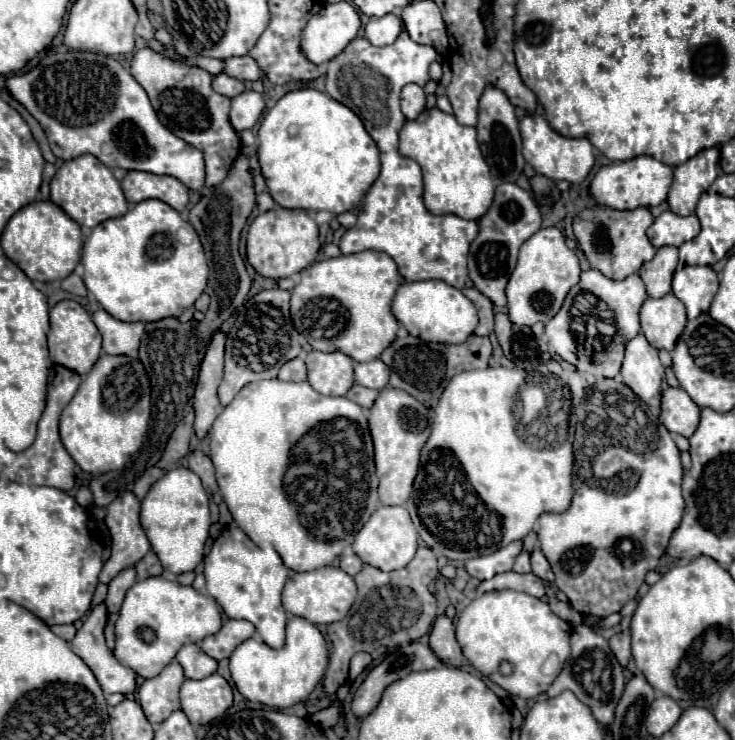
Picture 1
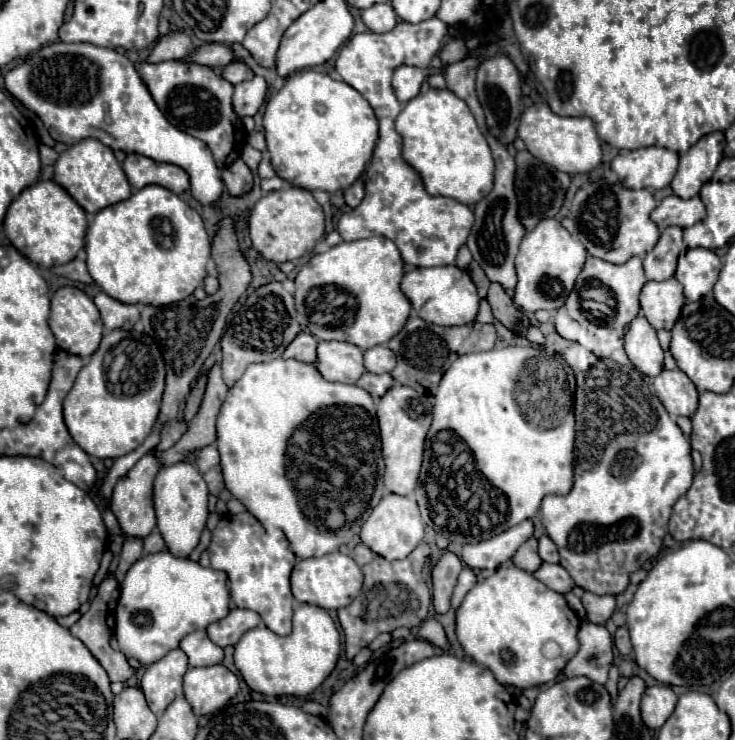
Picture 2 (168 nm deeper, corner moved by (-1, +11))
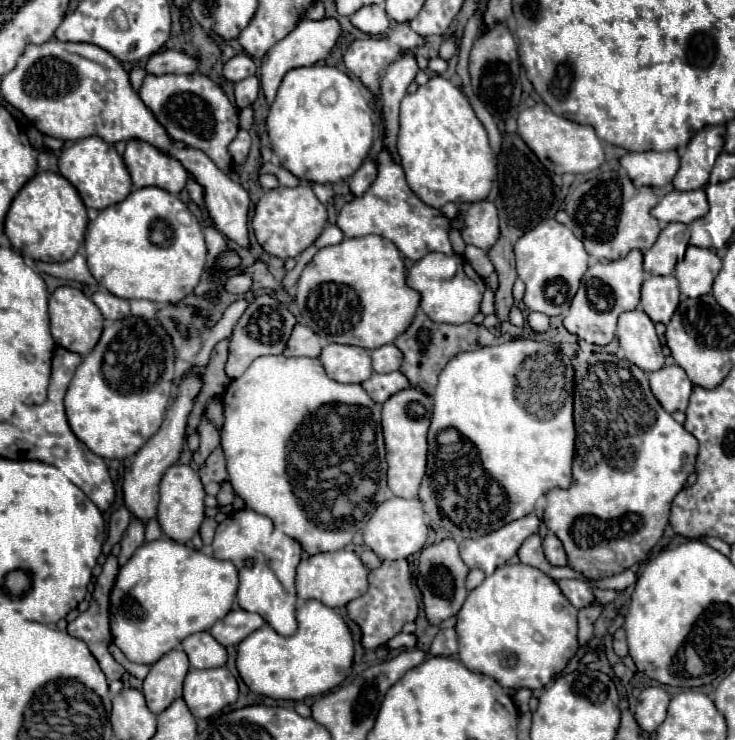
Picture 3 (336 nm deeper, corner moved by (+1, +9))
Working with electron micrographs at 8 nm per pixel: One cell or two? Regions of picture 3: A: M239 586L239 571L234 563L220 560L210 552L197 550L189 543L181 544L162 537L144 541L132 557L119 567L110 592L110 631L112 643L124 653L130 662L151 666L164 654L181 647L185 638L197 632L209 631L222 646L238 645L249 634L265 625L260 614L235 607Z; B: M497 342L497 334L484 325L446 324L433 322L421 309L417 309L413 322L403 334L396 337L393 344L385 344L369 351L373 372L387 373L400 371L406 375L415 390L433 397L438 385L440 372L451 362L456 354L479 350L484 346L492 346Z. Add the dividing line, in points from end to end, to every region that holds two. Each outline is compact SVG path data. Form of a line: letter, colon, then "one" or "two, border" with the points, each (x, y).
A: two, border (234, 607), (219, 619), (209, 631)
B: two, border (393, 344), (402, 354), (399, 370)

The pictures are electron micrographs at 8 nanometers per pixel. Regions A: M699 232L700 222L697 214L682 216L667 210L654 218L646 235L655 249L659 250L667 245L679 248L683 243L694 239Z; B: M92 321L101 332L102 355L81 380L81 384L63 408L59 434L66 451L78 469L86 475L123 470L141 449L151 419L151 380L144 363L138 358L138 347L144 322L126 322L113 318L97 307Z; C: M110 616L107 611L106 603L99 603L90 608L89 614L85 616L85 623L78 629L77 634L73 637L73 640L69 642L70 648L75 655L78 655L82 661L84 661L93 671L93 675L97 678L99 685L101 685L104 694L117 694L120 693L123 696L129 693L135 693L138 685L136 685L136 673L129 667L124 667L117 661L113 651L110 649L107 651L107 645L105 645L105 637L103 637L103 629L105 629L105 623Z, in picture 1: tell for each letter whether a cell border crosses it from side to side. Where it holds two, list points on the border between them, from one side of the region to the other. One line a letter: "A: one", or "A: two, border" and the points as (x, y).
A: one
B: two, border (103, 353), (120, 354), (137, 356)
C: one

